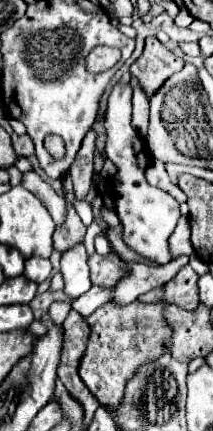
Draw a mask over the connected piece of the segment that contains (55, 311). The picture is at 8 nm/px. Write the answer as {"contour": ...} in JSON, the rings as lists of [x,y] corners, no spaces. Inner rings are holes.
{"contour":[[[53,301],[53,305],[49,307],[49,315],[51,315],[51,319],[53,319],[57,325],[63,325],[69,309],[71,309],[71,303],[69,303],[69,301]]]}

